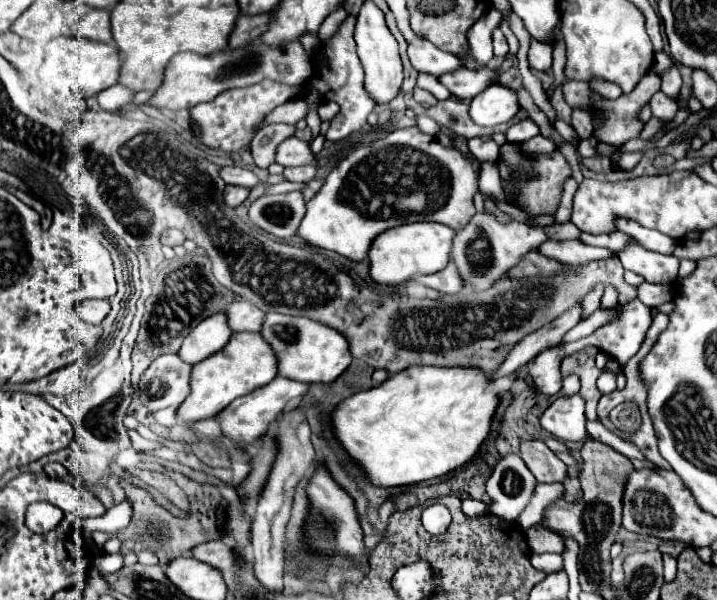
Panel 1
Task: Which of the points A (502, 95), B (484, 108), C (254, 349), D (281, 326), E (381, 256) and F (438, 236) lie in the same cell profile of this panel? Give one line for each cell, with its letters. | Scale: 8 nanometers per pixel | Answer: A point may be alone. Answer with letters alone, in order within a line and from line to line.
A B
C
D
E F

